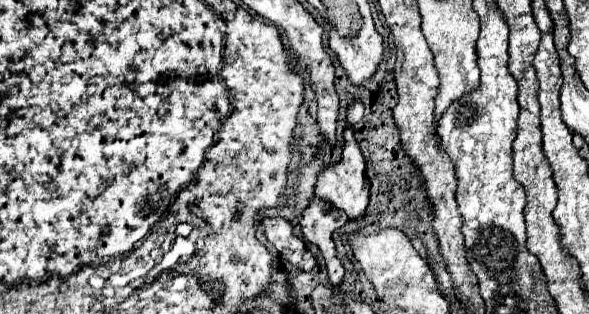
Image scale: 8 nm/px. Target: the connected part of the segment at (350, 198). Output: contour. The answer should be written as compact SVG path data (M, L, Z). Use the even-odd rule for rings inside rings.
M346 126L342 158L340 158L338 164L326 166L326 168L322 168L322 172L318 172L316 194L318 194L318 198L330 200L334 208L344 210L348 214L348 218L360 218L366 212L366 206L368 206L368 190L370 190L370 182L366 178L364 156L362 156L360 146L358 146L358 142L354 138L354 130L350 126Z

